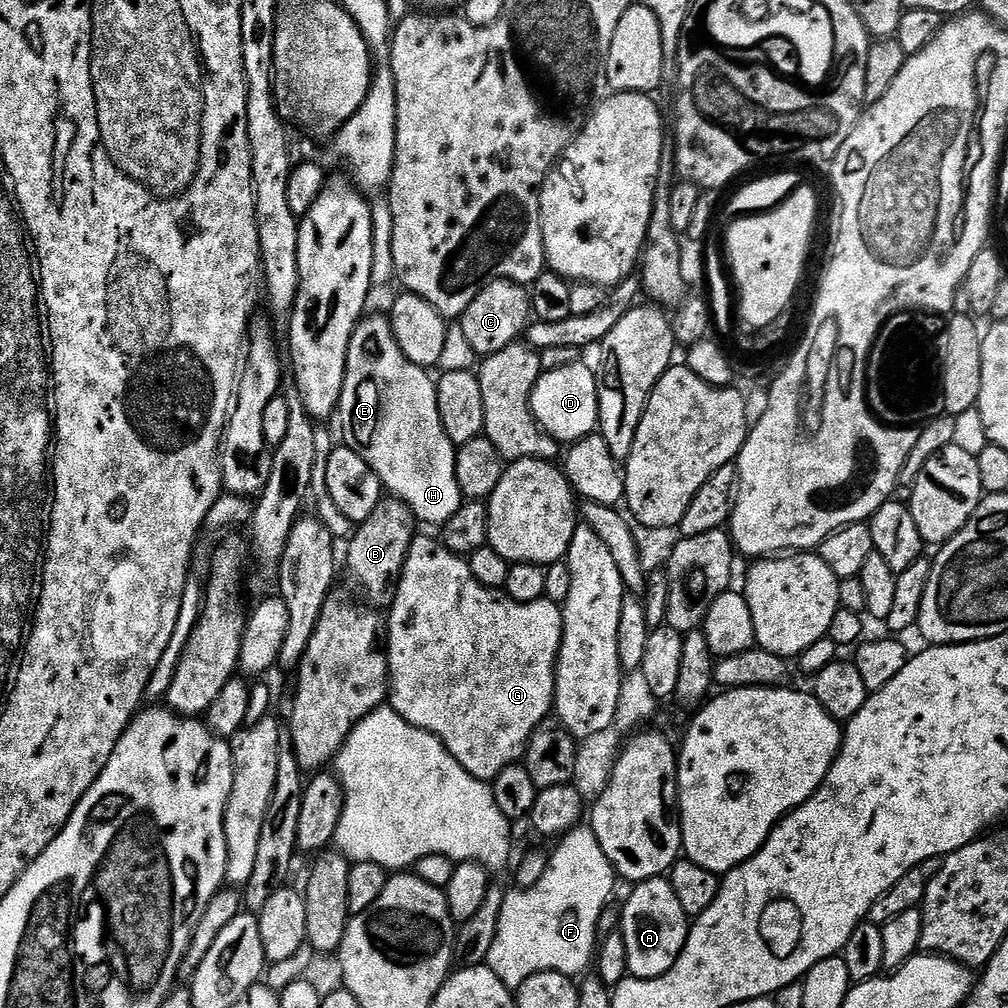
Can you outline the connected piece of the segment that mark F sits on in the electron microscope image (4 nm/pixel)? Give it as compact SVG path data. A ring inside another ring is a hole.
M575 827L557 844L560 845L556 849L551 849L548 869L539 882L523 890L509 891L502 902L497 936L486 966L513 990L535 972L561 972L563 976L579 977L579 972L593 963L598 948L596 927L618 885L612 863L602 854L602 846L598 846L591 827Z

